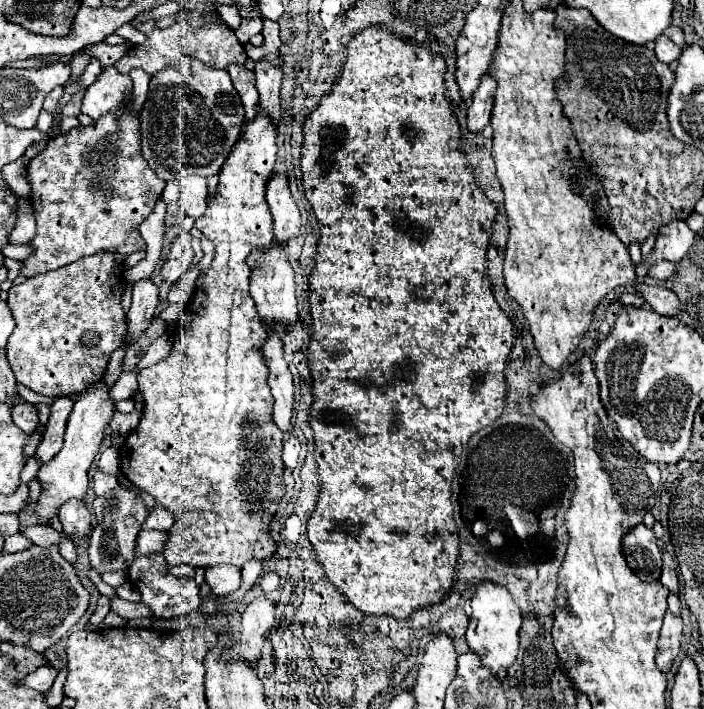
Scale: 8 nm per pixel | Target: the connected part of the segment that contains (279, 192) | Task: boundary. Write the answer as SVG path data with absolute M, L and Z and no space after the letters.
M274 174L266 188L266 202L272 212L274 242L286 244L300 236L300 212L290 194L288 180L282 174Z

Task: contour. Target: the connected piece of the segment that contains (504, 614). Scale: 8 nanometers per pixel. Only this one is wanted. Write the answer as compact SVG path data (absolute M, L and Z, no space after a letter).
M492 582L480 584L472 598L472 622L476 624L476 634L474 640L468 640L470 650L478 654L480 664L486 666L494 676L506 672L518 656L518 630L522 624L522 612L514 604L508 590Z

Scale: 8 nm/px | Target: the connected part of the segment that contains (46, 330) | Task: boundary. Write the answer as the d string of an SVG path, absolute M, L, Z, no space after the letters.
M114 252L84 256L58 270L50 270L20 284L14 284L8 290L8 306L12 308L16 328L8 340L6 354L16 382L44 396L68 396L72 392L86 390L88 378L92 382L102 376L106 372L112 350L120 348L122 344L126 328L126 310L120 302L124 288L126 280L122 274L116 274Z

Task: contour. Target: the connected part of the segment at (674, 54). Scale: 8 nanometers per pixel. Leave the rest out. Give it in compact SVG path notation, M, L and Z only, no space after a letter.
M662 34L662 36L656 38L656 48L654 48L654 52L656 52L656 56L658 56L660 62L670 64L670 62L674 62L674 60L680 58L682 48L678 48L670 38L666 38L666 36Z

